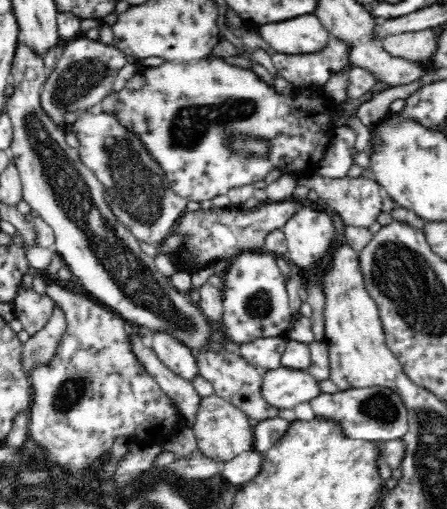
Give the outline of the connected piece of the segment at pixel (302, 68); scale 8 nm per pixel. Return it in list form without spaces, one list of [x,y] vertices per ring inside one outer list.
[[[330,35],[328,41],[314,53],[286,54],[266,51],[278,75],[294,87],[324,85],[332,74],[341,72],[349,61],[353,45]]]

